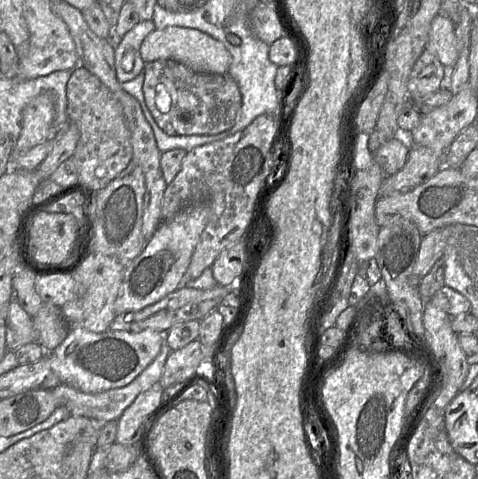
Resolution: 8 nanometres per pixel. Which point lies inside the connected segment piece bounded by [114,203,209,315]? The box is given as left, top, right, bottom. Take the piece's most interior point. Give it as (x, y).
(157, 271)

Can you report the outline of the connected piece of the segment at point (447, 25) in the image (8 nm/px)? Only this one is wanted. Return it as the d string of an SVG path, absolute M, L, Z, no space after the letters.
M438 14L431 22L426 48L433 53L446 68L453 68L459 58L458 39L454 23Z

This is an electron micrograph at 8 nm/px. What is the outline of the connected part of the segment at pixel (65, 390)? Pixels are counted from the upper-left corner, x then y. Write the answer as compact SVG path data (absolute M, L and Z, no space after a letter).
M164 339L156 358L131 383L124 387L113 388L98 393L85 393L66 384L60 384L54 389L45 389L51 391L58 400L59 406L67 408L70 416L86 417L91 420L98 420L99 422L118 420L123 411L140 393L148 390L154 383L159 382L170 351L171 349L167 345L166 339Z

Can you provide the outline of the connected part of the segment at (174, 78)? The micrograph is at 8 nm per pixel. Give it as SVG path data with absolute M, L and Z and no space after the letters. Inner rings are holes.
M172 59L145 64L143 94L158 126L170 136L217 135L229 130L238 116L242 96L228 74L195 72Z

